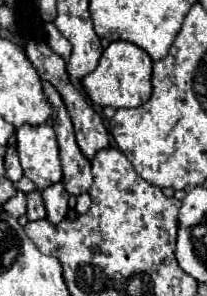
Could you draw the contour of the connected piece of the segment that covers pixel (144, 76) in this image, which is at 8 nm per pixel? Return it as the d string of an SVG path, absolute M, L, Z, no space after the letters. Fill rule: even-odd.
M117 40L111 42L105 50L103 56L93 72L89 72L81 84L91 98L93 104L97 106L111 106L111 108L135 108L141 106L143 102L149 100L151 94L151 70L153 70L153 60L145 50L139 46Z

